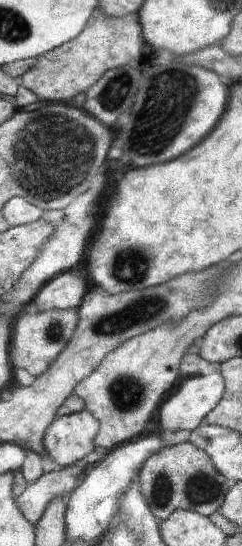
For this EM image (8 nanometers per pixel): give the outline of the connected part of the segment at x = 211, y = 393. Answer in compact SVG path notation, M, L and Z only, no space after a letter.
M218 370L210 371L208 375L186 378L171 398L164 401L163 408L160 409L160 417L157 418L156 429L160 434L164 431L176 433L180 430L194 432L204 422L208 413L220 403L225 388L224 378Z

